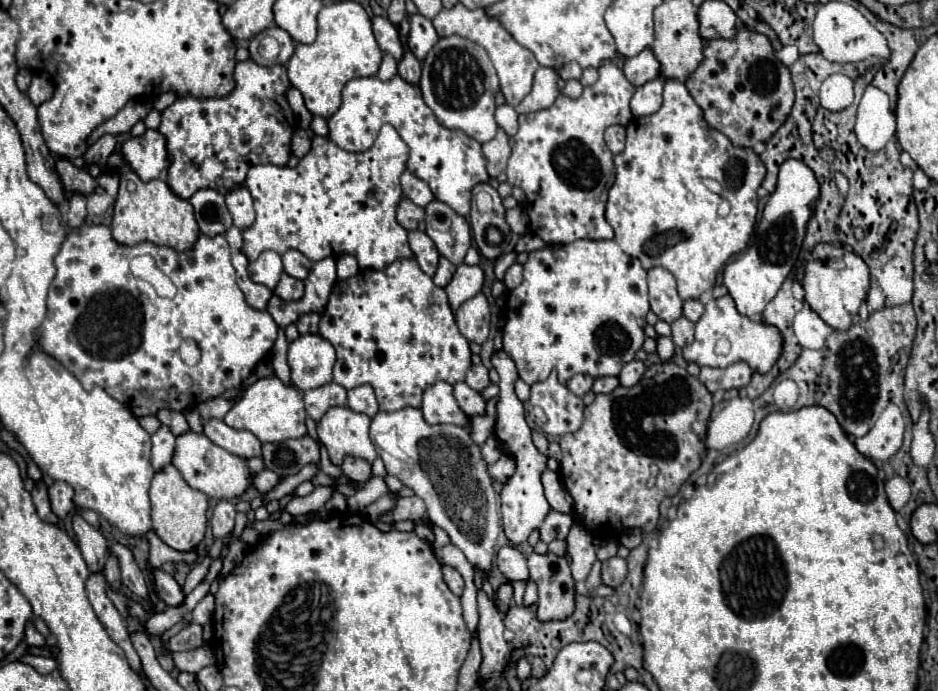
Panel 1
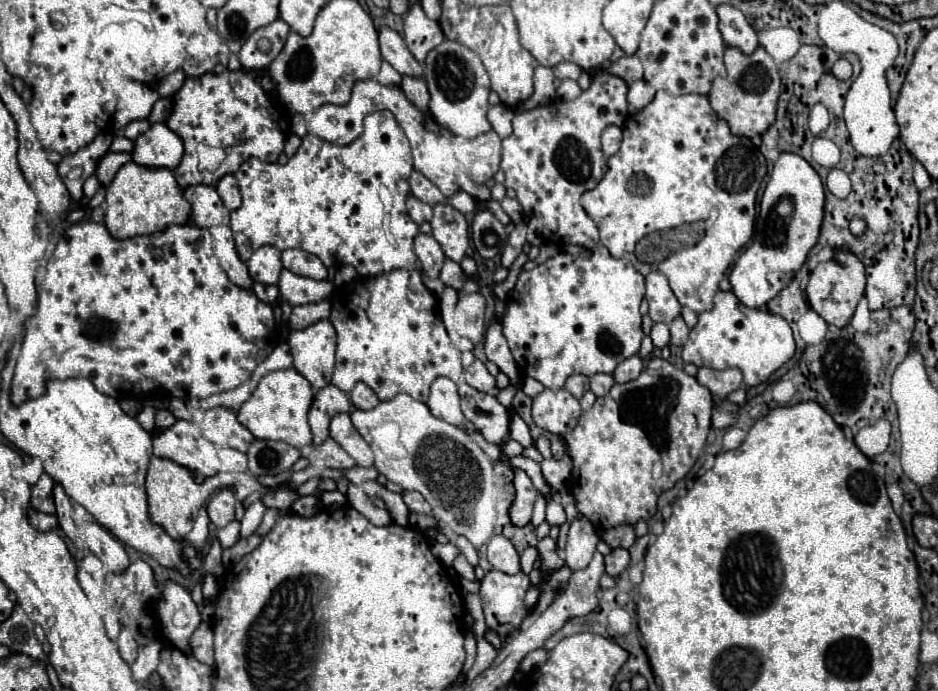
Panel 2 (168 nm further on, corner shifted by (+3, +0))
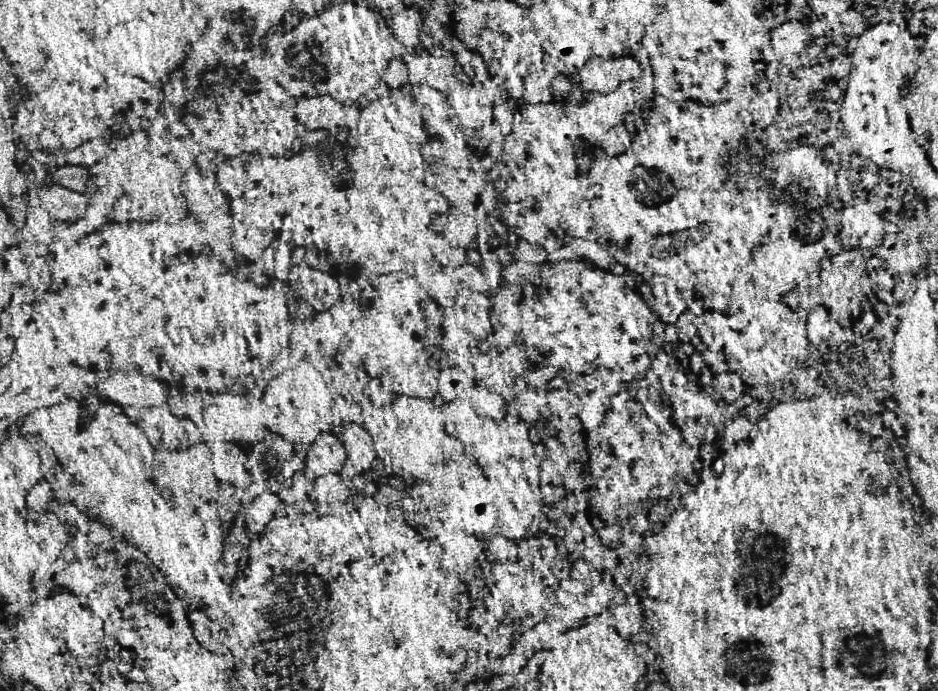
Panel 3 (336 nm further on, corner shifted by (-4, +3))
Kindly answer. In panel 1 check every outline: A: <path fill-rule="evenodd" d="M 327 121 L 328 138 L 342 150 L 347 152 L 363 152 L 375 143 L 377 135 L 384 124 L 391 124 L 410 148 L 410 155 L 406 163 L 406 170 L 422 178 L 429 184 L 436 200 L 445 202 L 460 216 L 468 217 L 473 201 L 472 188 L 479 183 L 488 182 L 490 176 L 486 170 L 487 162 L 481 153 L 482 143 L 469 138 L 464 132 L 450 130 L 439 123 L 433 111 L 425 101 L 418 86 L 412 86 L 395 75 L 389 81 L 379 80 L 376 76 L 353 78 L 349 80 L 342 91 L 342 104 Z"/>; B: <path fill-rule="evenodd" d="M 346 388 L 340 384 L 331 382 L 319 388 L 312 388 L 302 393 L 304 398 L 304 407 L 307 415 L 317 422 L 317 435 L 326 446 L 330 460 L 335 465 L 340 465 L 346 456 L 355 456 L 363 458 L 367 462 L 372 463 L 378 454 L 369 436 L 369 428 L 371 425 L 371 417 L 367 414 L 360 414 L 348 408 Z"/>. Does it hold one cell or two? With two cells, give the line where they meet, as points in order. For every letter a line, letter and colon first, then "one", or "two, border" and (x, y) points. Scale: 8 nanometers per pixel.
A: one
B: two, border (345, 406), (333, 405), (317, 423)

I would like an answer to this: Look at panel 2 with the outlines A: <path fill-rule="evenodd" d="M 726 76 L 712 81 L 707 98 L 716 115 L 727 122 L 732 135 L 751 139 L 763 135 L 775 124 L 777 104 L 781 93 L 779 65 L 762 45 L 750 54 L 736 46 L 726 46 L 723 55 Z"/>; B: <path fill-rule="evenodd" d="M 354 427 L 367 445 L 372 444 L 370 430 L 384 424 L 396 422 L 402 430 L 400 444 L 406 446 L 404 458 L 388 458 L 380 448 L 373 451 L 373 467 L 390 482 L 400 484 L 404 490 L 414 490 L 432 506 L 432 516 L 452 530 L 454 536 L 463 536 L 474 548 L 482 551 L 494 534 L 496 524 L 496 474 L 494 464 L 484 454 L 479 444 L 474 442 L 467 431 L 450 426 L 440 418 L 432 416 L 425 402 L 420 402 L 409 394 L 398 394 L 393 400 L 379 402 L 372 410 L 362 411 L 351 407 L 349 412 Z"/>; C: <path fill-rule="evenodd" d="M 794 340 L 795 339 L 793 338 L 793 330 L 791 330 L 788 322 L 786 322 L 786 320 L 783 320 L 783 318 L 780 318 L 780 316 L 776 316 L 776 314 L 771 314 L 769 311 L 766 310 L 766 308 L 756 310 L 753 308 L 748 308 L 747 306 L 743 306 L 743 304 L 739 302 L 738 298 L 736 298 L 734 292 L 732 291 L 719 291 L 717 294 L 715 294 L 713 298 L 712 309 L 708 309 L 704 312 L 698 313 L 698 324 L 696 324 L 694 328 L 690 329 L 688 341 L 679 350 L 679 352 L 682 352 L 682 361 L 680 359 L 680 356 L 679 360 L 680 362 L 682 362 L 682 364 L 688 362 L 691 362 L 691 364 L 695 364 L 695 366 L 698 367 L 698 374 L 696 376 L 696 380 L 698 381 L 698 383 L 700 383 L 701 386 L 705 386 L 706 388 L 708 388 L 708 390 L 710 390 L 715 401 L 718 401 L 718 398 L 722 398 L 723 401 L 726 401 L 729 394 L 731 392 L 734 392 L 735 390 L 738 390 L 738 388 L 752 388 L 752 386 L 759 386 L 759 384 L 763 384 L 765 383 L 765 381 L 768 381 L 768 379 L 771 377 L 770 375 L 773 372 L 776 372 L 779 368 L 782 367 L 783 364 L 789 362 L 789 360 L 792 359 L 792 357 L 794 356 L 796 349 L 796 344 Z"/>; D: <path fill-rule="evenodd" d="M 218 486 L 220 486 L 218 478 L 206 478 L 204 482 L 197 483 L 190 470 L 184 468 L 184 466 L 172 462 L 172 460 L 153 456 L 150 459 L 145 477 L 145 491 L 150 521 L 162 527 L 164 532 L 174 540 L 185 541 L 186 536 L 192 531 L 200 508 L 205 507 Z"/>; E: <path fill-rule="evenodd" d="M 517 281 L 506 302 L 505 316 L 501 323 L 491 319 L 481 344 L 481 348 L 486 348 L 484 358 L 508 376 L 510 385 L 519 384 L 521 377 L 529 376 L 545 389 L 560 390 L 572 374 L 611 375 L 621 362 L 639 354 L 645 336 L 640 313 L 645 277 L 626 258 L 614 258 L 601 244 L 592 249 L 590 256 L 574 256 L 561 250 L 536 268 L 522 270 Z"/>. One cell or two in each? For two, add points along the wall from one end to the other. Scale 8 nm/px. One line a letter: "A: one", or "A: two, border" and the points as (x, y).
A: one
B: one
C: two, border (698, 367), (726, 369), (735, 366), (741, 371), (744, 386)
D: one
E: two, border (501, 323), (501, 333), (507, 342), (509, 351), (521, 376)

